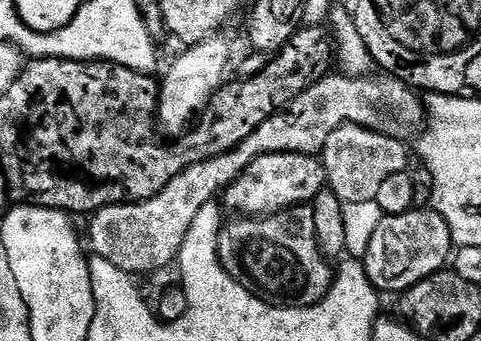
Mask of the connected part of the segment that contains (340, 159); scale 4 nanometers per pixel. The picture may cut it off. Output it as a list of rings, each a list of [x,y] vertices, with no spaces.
[[[344,125],[331,131],[325,148],[319,157],[325,166],[325,179],[339,199],[349,203],[376,201],[379,190],[390,175],[406,172],[409,166],[409,153],[406,142],[396,141],[382,133],[364,129],[358,125]]]

